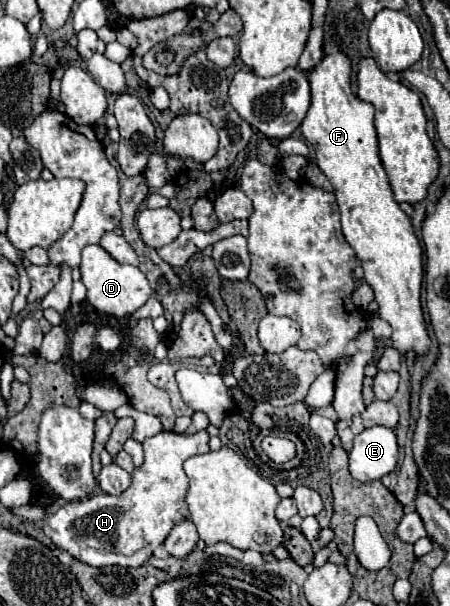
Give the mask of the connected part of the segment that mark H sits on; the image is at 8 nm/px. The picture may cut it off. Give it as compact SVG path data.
M203 429L193 435L179 435L171 431L161 431L155 437L149 437L143 441L145 459L143 465L135 467L131 471L131 485L121 495L107 495L97 493L81 501L69 501L61 505L53 515L47 515L43 521L43 533L61 549L71 553L81 563L87 563L91 567L103 567L103 565L127 565L127 567L139 567L143 565L153 551L163 545L171 529L189 517L187 509L187 475L183 471L185 459L209 453L209 433Z

